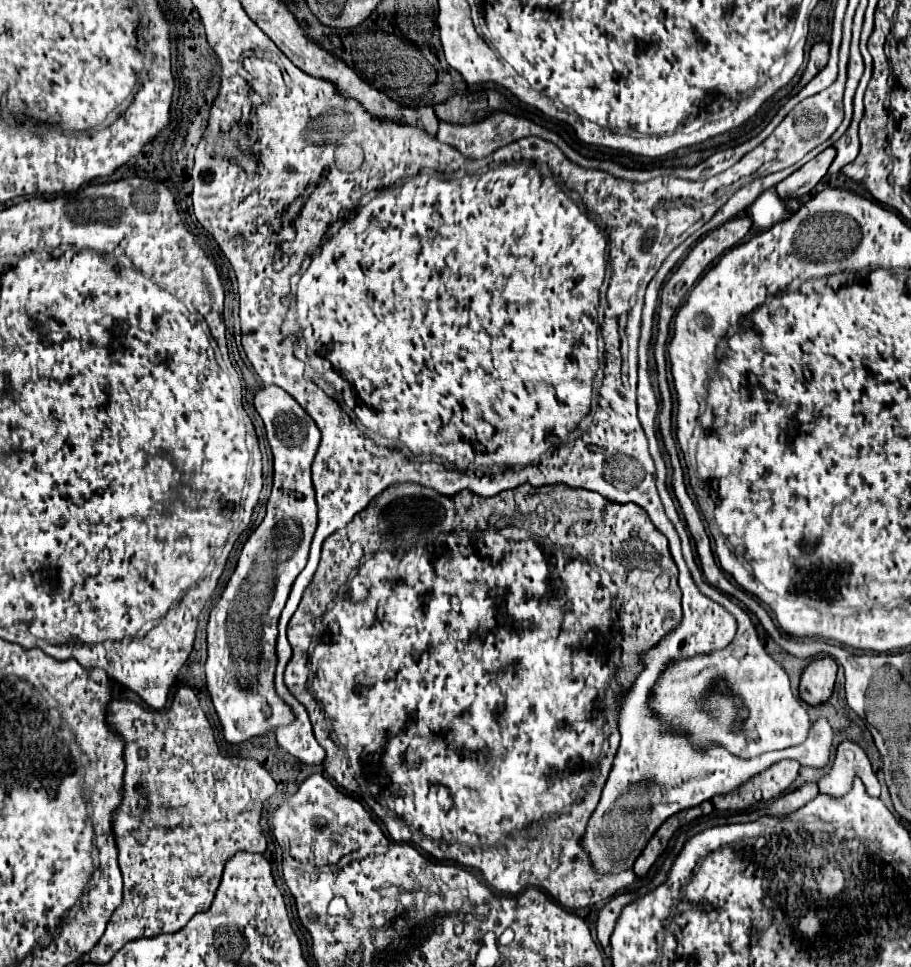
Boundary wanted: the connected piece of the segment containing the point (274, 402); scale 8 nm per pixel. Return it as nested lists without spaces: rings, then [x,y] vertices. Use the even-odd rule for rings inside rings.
[[[275,385],[263,387],[255,395],[253,405],[265,423],[273,453],[273,491],[267,501],[267,515],[243,545],[235,573],[213,607],[207,625],[207,689],[229,743],[265,735],[293,721],[293,711],[277,697],[273,687],[277,621],[295,577],[307,563],[309,545],[317,529],[317,505],[311,481],[311,463],[319,447],[315,421],[287,391]]]

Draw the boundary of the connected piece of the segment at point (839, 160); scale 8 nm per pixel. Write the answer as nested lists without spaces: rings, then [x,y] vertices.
[[[853,119],[851,121],[851,125],[849,125],[849,129],[845,131],[845,135],[839,139],[839,141],[835,141],[835,151],[837,151],[837,157],[833,159],[833,163],[831,163],[831,167],[829,167],[829,173],[833,175],[833,173],[839,173],[841,171],[841,167],[845,167],[847,163],[851,163],[855,157],[857,157],[857,153],[859,153],[859,135],[857,135],[857,131],[859,131],[859,121],[861,119]]]

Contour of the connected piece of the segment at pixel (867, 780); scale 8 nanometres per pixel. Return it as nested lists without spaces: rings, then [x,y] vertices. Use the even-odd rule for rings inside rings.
[[[843,741],[837,747],[835,761],[829,767],[827,775],[819,779],[819,791],[829,793],[833,797],[845,795],[845,791],[851,789],[851,783],[855,777],[863,779],[869,795],[879,797],[881,785],[871,769],[871,763],[869,763],[865,751],[853,741]]]

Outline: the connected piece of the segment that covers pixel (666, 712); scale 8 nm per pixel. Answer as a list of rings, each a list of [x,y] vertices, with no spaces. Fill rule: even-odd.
[[[791,165],[783,171],[771,173],[767,177],[755,179],[753,183],[745,185],[743,189],[739,189],[717,213],[715,217],[705,223],[699,231],[695,231],[681,247],[677,247],[661,265],[661,269],[657,271],[657,275],[653,277],[653,281],[647,287],[645,293],[645,307],[643,307],[643,321],[641,321],[641,339],[639,339],[639,389],[637,389],[637,403],[639,403],[639,421],[645,429],[645,435],[649,439],[649,451],[653,455],[655,467],[657,467],[657,489],[659,489],[659,497],[663,501],[665,513],[667,517],[673,521],[679,537],[681,537],[681,545],[683,545],[683,557],[687,561],[687,567],[697,583],[697,587],[701,589],[701,593],[705,593],[707,597],[711,597],[713,601],[721,603],[729,613],[735,615],[737,619],[737,635],[733,639],[733,643],[719,651],[719,653],[711,653],[711,655],[703,655],[703,657],[693,657],[693,659],[681,659],[677,663],[673,663],[657,681],[653,695],[651,695],[651,707],[653,713],[657,713],[657,717],[663,717],[665,721],[669,721],[671,725],[677,725],[681,729],[687,729],[697,741],[701,741],[703,745],[709,741],[717,741],[721,743],[725,749],[729,749],[735,755],[741,757],[755,757],[761,755],[765,751],[775,751],[775,749],[785,749],[785,747],[793,747],[799,745],[801,741],[805,741],[807,731],[809,731],[809,715],[807,711],[801,707],[799,699],[793,695],[791,687],[789,687],[789,677],[785,673],[785,669],[773,661],[773,657],[765,651],[757,629],[749,617],[749,613],[745,609],[741,609],[735,601],[731,601],[727,595],[723,595],[719,589],[713,589],[713,585],[709,585],[703,579],[703,573],[699,569],[699,565],[695,563],[695,555],[691,549],[691,541],[689,541],[689,533],[685,529],[685,523],[679,517],[679,511],[675,507],[675,501],[671,497],[671,492],[667,487],[667,467],[665,467],[665,459],[663,453],[659,449],[659,439],[657,439],[657,429],[655,429],[655,419],[657,419],[657,395],[653,391],[653,383],[651,383],[651,375],[649,375],[649,349],[651,349],[651,340],[653,335],[655,311],[659,304],[659,291],[661,291],[661,281],[665,281],[665,277],[669,275],[669,271],[675,267],[675,263],[681,259],[681,255],[705,233],[717,229],[719,225],[723,225],[725,221],[733,219],[739,211],[749,209],[755,199],[775,187],[779,181],[783,181],[785,177],[789,177],[793,171],[797,169],[797,165]],[[717,683],[725,683],[725,691],[717,689]],[[735,701],[741,701],[741,705],[737,705]],[[745,709],[747,717],[739,719],[739,711]]]

